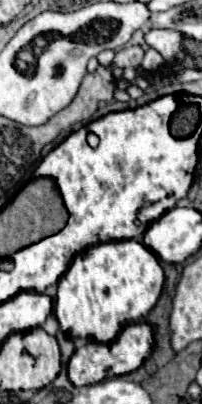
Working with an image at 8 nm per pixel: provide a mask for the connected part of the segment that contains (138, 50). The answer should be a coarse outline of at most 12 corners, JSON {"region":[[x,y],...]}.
{"region":[[141,46],[123,48],[115,54],[117,66],[135,66],[143,60]]}

